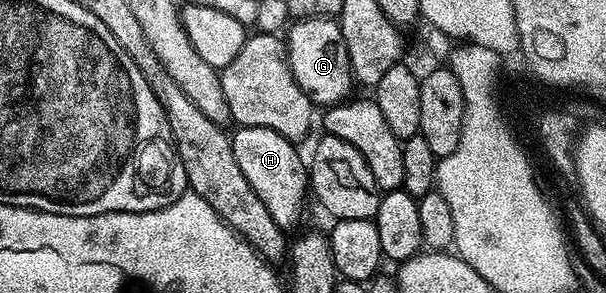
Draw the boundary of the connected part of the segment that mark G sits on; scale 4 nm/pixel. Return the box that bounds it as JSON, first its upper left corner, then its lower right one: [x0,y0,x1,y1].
[284,18,352,108]

